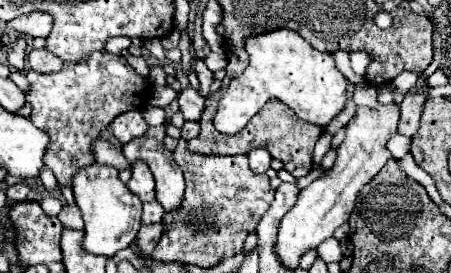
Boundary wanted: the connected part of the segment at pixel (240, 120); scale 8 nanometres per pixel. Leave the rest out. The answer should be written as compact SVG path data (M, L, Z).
M276 29L262 35L252 35L246 41L246 53L250 55L248 69L230 81L226 95L220 99L218 113L214 117L216 129L234 135L238 133L256 111L272 97L286 103L296 115L308 123L326 127L346 105L346 79L336 69L332 55L312 49L312 45L290 29Z

